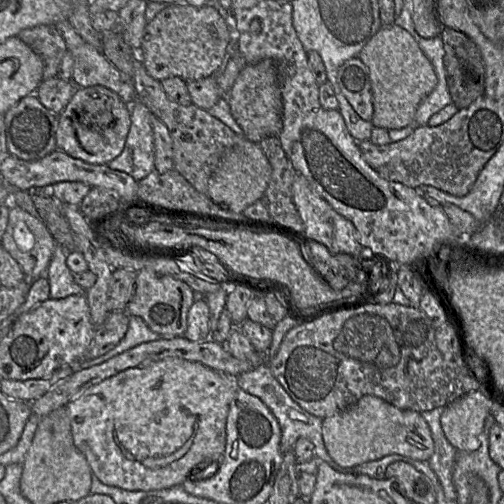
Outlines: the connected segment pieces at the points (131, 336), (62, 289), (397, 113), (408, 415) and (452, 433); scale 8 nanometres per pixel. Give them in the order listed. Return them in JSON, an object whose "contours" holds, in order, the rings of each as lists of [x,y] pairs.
{"contours":[[[[129,315],[129,326],[124,338],[110,351],[93,359],[83,359],[76,366],[77,369],[88,369],[108,361],[114,356],[131,349],[141,343],[161,339],[162,336],[152,331],[143,318]]],[[[56,244],[52,259],[45,272],[50,284],[50,298],[61,299],[70,295],[83,295],[86,290],[74,281],[74,273],[67,266],[70,251]]],[[[395,23],[384,25],[363,46],[358,58],[369,70],[373,126],[393,130],[415,123],[414,115],[419,104],[437,85],[434,68],[415,38]]],[[[364,395],[348,408],[324,418],[322,435],[329,455],[342,468],[351,468],[391,454],[428,461],[434,453],[430,427],[420,412],[399,409],[374,395]]],[[[484,389],[463,395],[448,404],[440,418],[448,441],[457,450],[472,452],[478,449],[478,436],[484,428],[491,402]]]]}

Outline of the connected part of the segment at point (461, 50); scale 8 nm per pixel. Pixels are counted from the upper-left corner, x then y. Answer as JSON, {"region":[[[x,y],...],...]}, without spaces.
{"region":[[[443,28],[446,83],[458,109],[468,107],[485,95],[485,65],[477,45],[463,32]]]}

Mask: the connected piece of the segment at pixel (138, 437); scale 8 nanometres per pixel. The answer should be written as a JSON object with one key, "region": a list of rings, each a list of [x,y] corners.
{"region":[[[165,358],[142,366],[129,368],[88,388],[66,405],[71,423],[73,442],[76,448],[85,456],[93,475],[108,486],[125,490],[151,491],[182,485],[185,479],[189,477],[192,469],[201,462],[211,460],[218,463],[222,459],[226,447],[227,415],[230,403],[235,397],[237,390],[238,387],[234,378],[199,362],[182,358]]]}

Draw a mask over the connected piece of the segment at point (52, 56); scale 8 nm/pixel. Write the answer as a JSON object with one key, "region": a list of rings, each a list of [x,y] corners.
{"region":[[[55,24],[38,25],[22,30],[18,36],[42,59],[43,80],[56,77],[68,48]]]}

